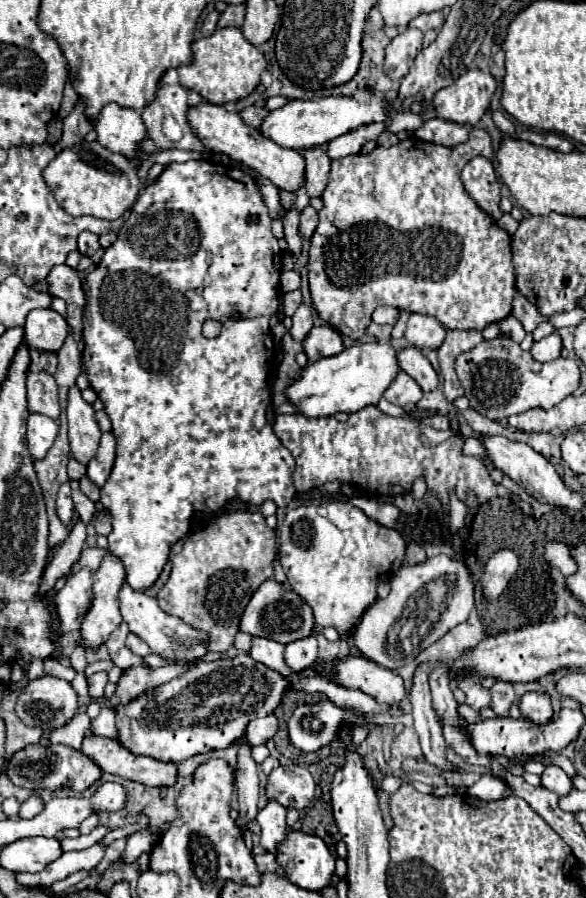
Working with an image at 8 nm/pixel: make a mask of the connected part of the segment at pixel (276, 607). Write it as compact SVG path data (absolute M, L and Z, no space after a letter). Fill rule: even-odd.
M267 579L261 583L261 587L255 591L249 605L245 607L239 629L243 633L273 639L273 641L287 645L293 639L313 635L313 613L311 613L311 607L305 605L297 593L293 593L291 589L285 589L283 585L279 585L273 579Z

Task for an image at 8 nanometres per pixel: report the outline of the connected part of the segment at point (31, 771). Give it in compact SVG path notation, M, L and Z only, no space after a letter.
M29 745L23 751L15 753L13 759L9 761L7 767L7 775L11 777L11 781L17 787L25 787L31 791L39 791L39 789L59 789L59 787L71 787L75 791L85 791L89 789L95 781L101 779L103 771L99 765L93 765L93 761L89 761L89 757L85 757L81 751L67 747L67 745Z

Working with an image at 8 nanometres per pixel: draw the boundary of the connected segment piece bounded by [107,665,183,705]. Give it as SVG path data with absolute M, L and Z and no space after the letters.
M135 665L123 671L113 697L107 701L109 705L125 705L125 701L133 701L133 697L141 697L141 693L153 693L161 683L175 679L183 671L181 665L165 665L159 669L147 665Z

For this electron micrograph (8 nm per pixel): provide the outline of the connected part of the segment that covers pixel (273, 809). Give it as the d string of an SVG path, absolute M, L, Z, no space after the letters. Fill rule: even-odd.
M269 801L265 809L257 813L257 823L261 825L261 847L267 853L277 855L277 849L281 847L281 841L285 841L289 827L285 823L287 809L275 801Z

